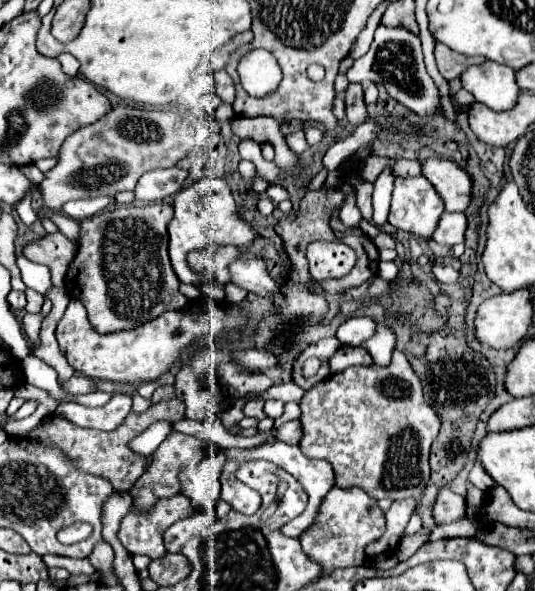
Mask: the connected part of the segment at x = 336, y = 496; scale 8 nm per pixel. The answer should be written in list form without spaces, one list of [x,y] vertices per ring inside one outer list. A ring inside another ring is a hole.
[[[334,486],[326,500],[322,500],[322,508],[318,510],[318,520],[300,536],[302,550],[312,560],[318,560],[322,568],[336,570],[336,568],[348,568],[348,566],[362,566],[366,560],[364,548],[378,540],[384,534],[386,520],[384,512],[378,508],[378,504],[360,488],[338,488]]]

